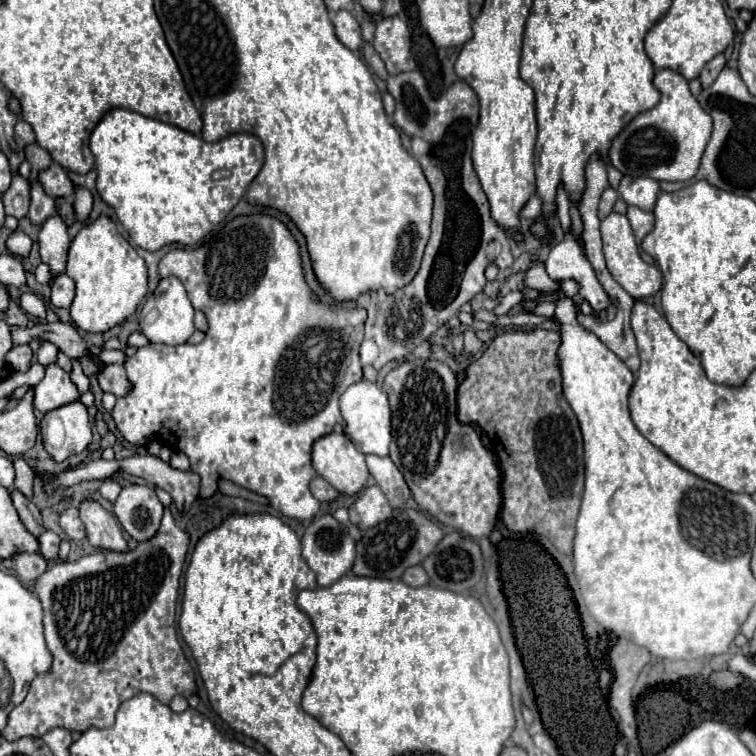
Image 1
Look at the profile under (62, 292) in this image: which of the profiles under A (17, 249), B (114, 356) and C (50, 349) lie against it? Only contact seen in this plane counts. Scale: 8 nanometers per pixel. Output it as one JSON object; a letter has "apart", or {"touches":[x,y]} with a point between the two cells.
{"A":"apart","B":"apart","C":"apart"}

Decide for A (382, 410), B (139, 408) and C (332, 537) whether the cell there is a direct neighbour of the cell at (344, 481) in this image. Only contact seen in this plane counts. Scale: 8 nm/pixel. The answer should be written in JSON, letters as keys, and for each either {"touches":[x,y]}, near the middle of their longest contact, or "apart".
{"A":{"touches":[354,443]},"B":{"touches":[311,449]},"C":"apart"}

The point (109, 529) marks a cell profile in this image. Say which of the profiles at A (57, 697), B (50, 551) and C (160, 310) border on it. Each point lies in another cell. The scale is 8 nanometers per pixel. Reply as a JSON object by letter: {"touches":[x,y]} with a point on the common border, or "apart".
{"A":{"touches":[112,549]},"B":"apart","C":"apart"}

